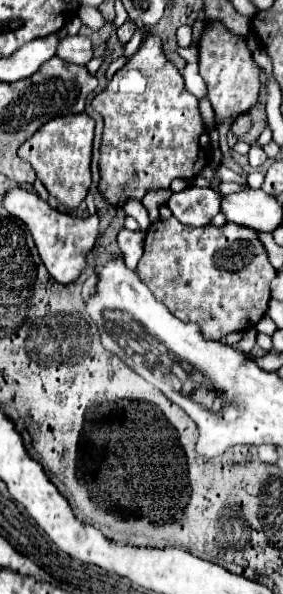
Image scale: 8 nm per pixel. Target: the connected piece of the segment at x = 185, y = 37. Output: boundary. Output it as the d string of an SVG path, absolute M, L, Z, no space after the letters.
M184 25L176 32L177 44L182 48L189 48L192 45L192 27Z

